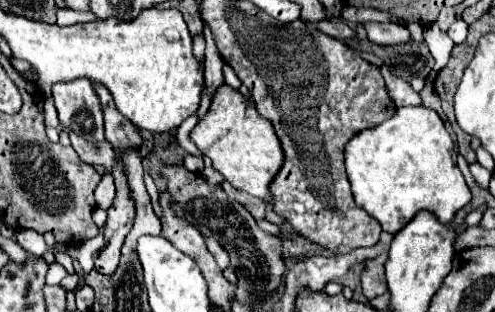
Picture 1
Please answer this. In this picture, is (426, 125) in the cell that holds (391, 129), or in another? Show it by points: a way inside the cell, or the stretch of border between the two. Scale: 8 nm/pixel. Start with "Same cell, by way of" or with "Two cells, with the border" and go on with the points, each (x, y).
Same cell, by way of (409, 131)

